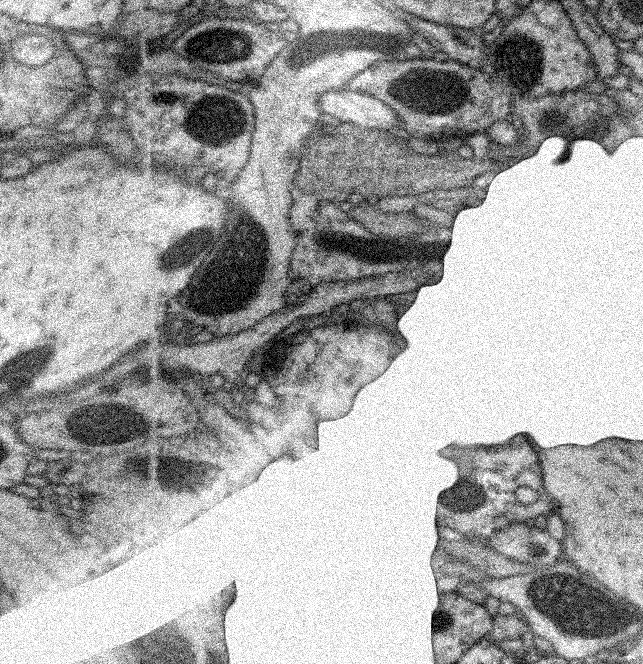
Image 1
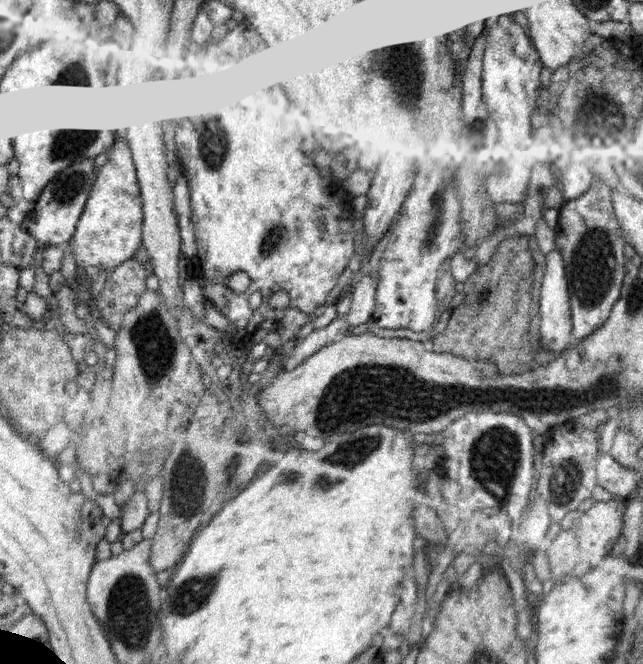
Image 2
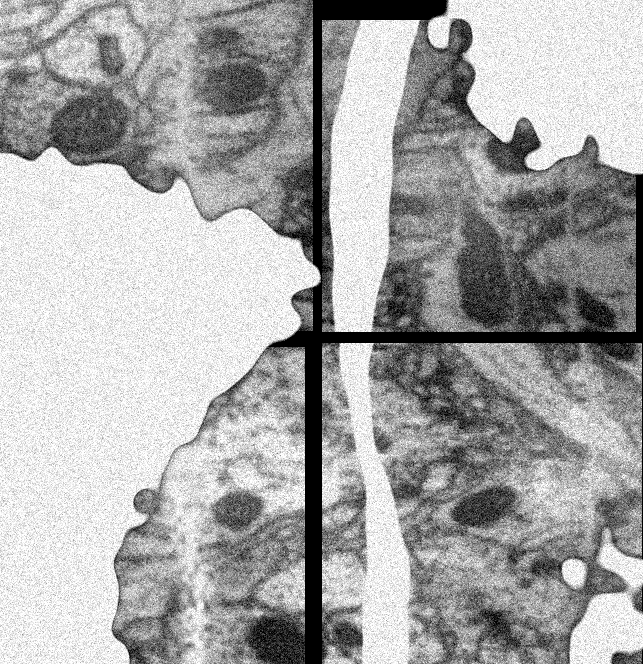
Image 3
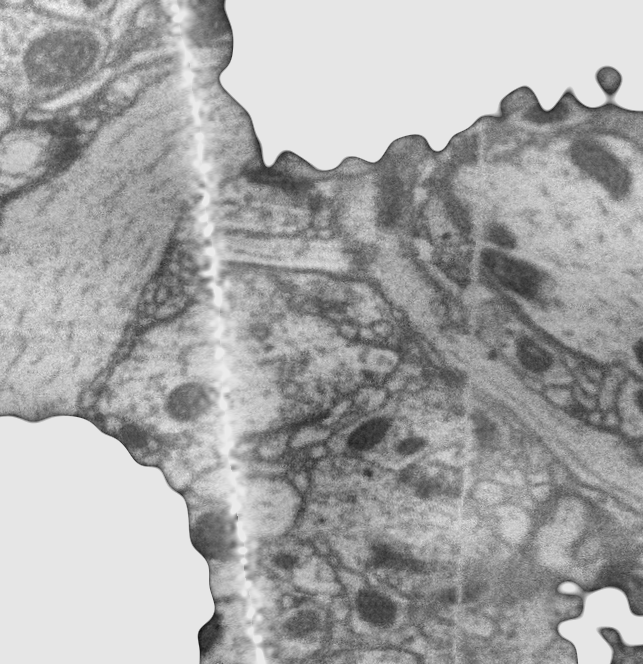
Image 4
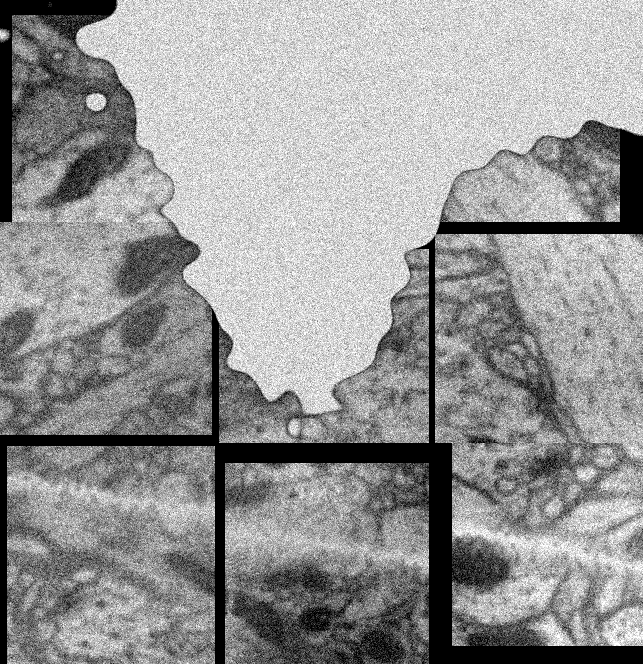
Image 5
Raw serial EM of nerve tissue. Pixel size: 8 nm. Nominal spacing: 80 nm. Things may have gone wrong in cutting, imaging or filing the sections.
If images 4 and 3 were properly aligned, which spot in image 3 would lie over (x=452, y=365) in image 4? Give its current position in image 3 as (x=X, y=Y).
(x=573, y=438)

